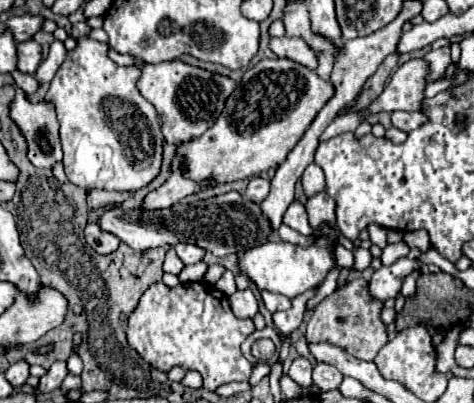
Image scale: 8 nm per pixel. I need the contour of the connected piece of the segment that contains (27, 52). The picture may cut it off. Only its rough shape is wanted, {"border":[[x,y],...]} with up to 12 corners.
{"border":[[35,40],[17,44],[17,68],[35,74],[41,46]]}

